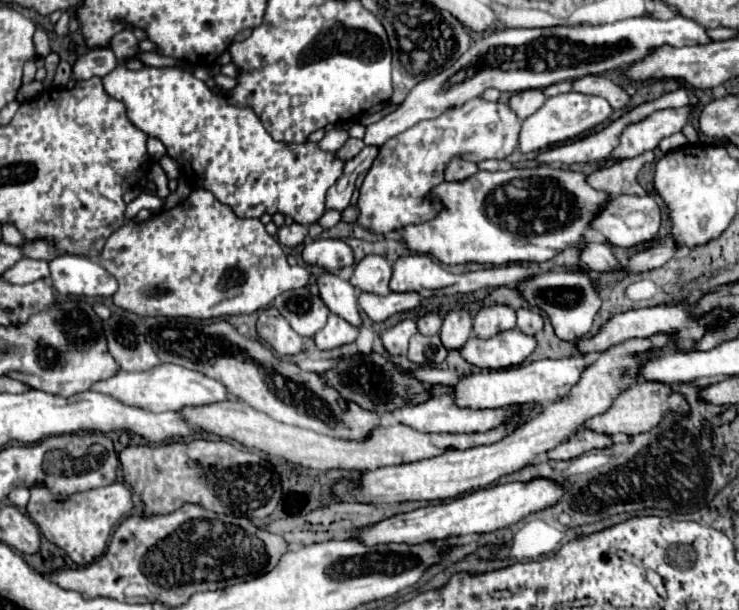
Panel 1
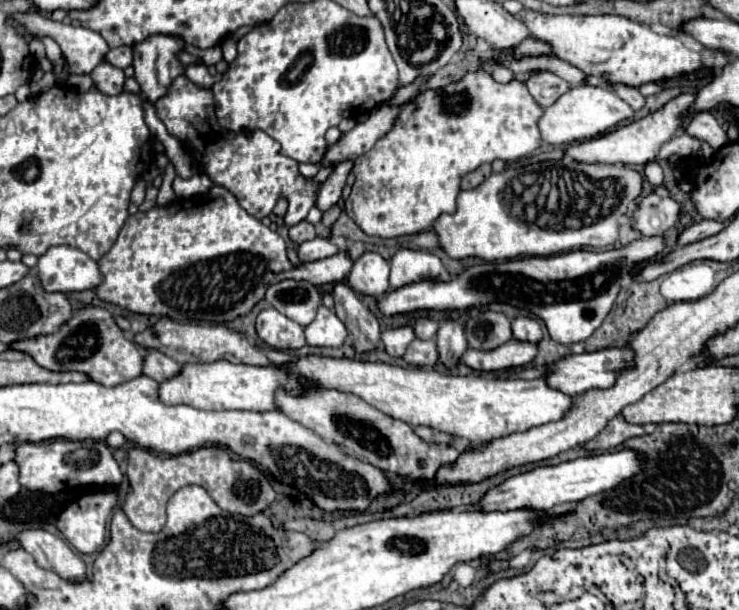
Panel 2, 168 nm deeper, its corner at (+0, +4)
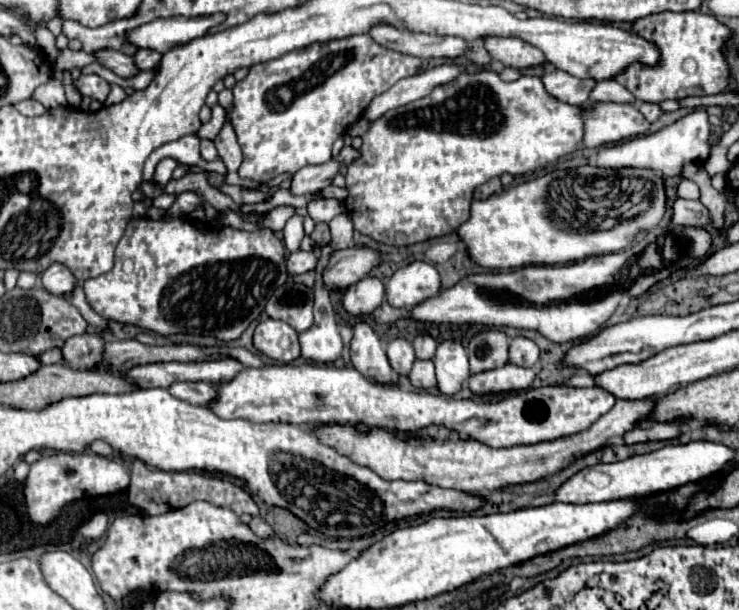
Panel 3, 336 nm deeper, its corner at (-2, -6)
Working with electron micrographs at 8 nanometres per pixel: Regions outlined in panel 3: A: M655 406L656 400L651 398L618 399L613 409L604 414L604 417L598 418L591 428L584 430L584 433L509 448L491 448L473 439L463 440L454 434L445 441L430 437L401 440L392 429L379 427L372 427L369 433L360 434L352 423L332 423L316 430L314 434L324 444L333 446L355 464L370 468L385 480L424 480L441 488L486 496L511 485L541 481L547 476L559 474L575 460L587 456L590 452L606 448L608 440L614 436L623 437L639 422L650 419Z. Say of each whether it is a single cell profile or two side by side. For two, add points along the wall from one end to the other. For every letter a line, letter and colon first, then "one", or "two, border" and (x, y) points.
A: one

